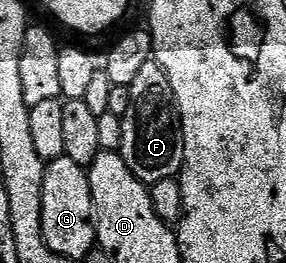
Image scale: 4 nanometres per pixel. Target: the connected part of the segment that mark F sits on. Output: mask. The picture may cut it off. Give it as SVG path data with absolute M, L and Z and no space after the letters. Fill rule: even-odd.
M149 61L139 70L138 77L129 87L129 97L129 109L119 124L120 156L126 161L130 173L145 185L175 180L184 168L184 132L180 129L174 89L159 63Z

